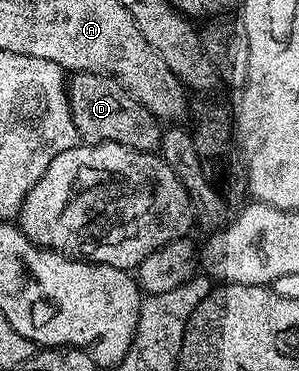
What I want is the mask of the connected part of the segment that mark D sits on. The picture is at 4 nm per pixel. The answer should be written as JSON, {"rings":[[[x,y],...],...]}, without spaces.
{"rings":[[[76,72],[67,86],[67,98],[80,142],[96,145],[102,141],[112,141],[130,149],[140,149],[142,153],[158,150],[161,136],[159,118],[137,103],[137,99],[129,96],[126,89],[113,78],[100,72]]]}

